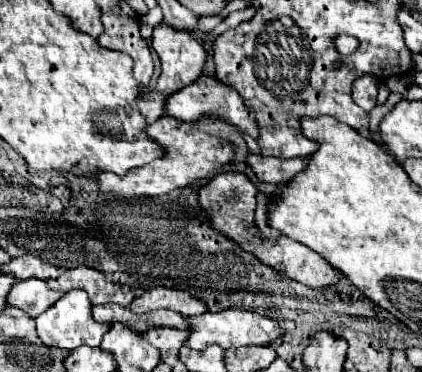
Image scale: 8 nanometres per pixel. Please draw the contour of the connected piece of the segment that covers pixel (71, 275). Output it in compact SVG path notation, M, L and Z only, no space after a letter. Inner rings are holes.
M80 265L73 269L66 270L59 278L48 282L55 291L67 293L72 288L84 288L94 304L106 304L106 302L116 302L120 306L130 306L132 300L136 298L134 286L122 286L108 282L102 272L94 268Z

